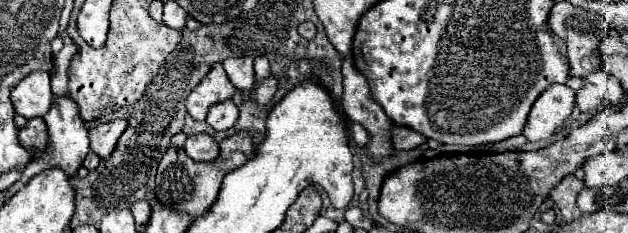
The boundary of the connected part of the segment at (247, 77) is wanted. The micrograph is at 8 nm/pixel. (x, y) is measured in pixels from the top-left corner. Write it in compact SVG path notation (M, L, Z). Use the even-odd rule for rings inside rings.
M226 58L224 70L230 78L230 82L240 90L240 92L248 92L254 86L254 66L252 66L252 58Z

